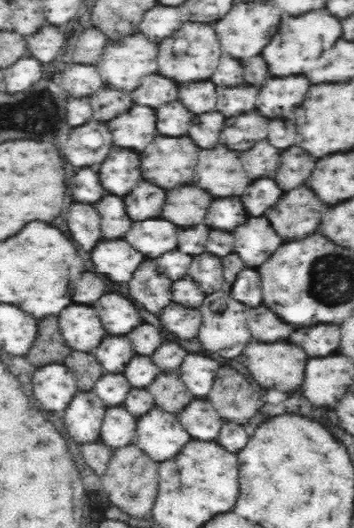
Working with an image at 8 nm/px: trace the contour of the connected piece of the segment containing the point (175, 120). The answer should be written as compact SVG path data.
M171 101L155 109L155 117L157 117L157 131L161 135L181 137L181 135L187 135L193 113L187 111L179 101Z

